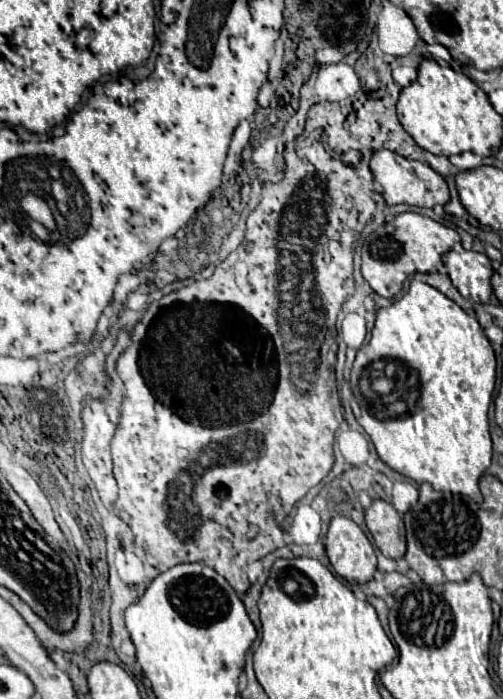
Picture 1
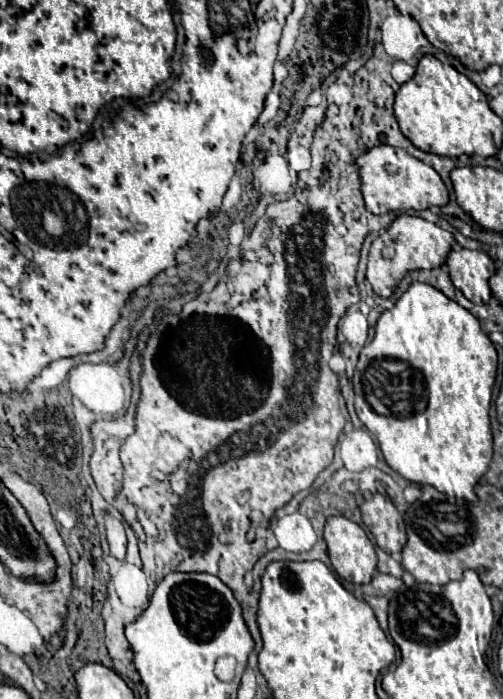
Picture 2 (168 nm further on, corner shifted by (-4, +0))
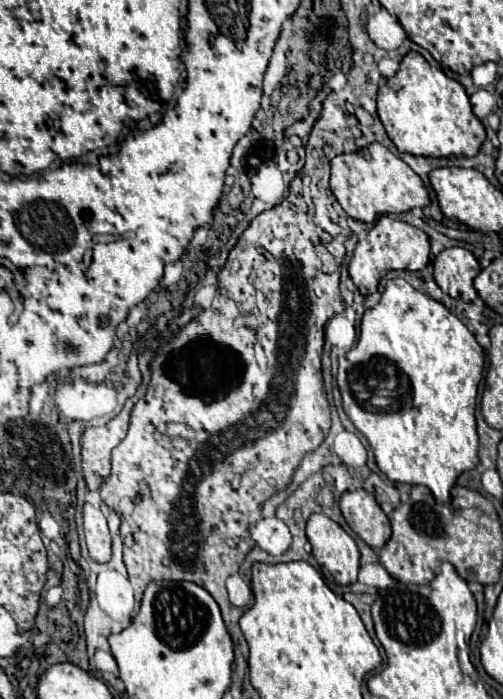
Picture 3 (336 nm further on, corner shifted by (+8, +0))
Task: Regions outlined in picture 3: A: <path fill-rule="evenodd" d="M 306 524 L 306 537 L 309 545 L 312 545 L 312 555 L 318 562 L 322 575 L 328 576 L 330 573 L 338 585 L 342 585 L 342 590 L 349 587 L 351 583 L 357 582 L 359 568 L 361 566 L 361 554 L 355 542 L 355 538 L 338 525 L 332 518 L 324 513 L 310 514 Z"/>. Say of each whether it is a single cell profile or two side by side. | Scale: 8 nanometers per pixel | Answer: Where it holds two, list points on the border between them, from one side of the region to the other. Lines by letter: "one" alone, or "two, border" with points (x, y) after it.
A: one

